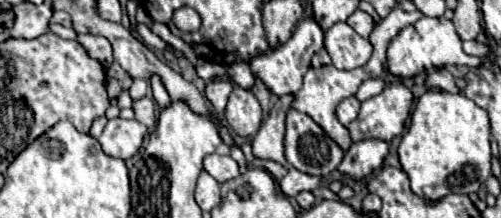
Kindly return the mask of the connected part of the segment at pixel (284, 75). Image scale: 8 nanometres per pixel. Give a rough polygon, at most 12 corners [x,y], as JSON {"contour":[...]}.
{"contour":[[314,17],[250,67],[274,95],[296,93],[326,33]]}

